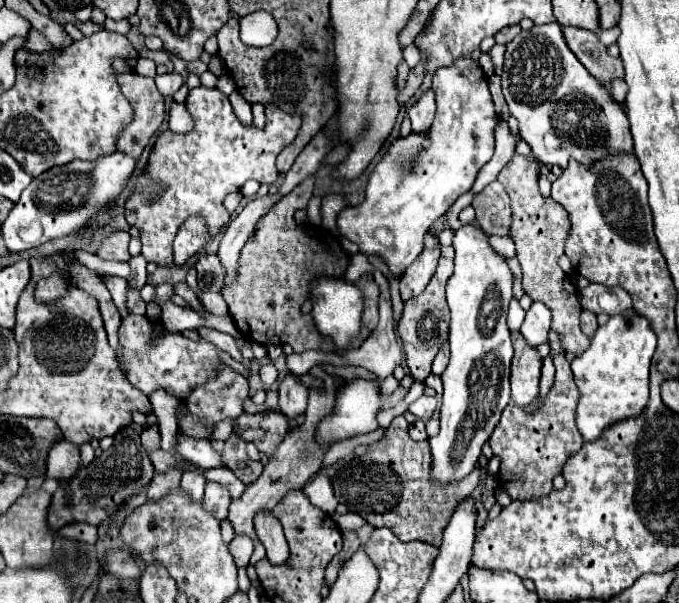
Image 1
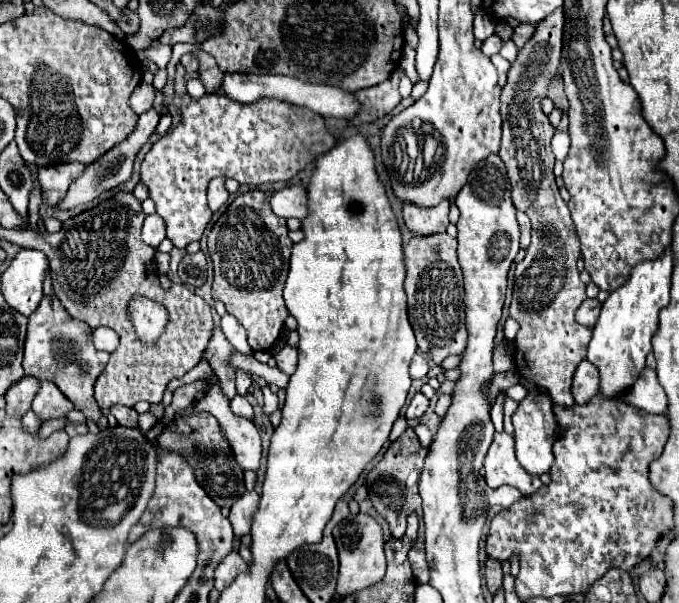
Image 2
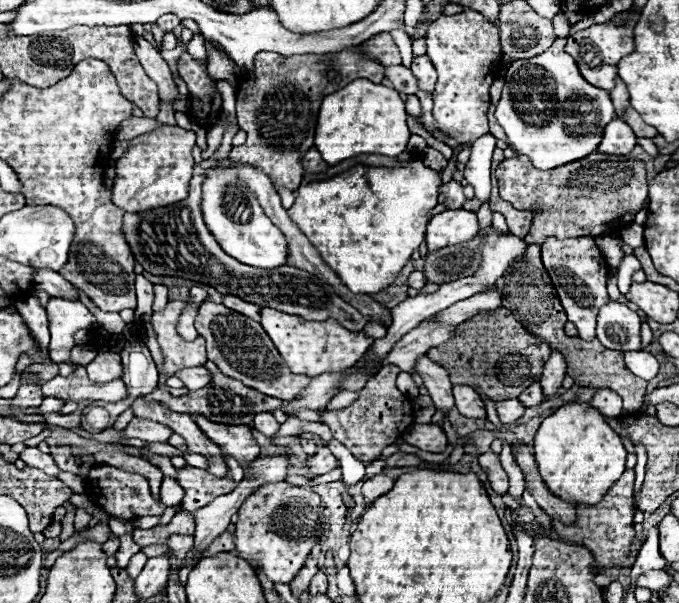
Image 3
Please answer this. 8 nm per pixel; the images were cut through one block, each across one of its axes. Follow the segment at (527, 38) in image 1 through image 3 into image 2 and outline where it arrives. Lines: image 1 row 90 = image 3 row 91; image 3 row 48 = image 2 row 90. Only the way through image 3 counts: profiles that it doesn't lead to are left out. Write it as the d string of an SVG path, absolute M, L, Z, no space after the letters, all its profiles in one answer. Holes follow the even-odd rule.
M554 76L550 86L548 86L548 98L554 102L556 108L560 108L562 112L566 110L568 102L566 102L566 94L564 94L564 82L560 80L560 76Z

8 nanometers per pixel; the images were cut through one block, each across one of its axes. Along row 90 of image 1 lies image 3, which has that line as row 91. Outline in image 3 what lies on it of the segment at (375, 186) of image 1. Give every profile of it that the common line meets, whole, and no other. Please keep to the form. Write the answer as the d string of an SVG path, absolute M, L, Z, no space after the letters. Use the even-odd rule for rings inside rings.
M464 10L454 16L440 16L426 30L426 54L436 66L438 82L432 92L436 128L460 144L472 144L488 134L486 112L490 106L490 86L496 80L502 58L498 42L498 26L488 22L480 12Z

